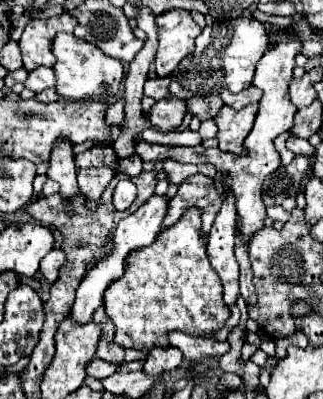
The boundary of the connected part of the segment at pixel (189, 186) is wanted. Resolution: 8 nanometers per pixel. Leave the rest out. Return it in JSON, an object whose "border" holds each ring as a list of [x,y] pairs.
{"border":[[[195,174],[195,176],[189,176],[179,186],[175,198],[171,198],[171,202],[169,202],[169,212],[163,220],[163,228],[173,226],[185,214],[185,210],[189,210],[191,206],[201,208],[201,212],[203,212],[203,216],[201,216],[203,218],[203,236],[207,236],[211,230],[211,224],[221,208],[221,196],[215,190],[211,178],[207,178],[203,174]]]}

